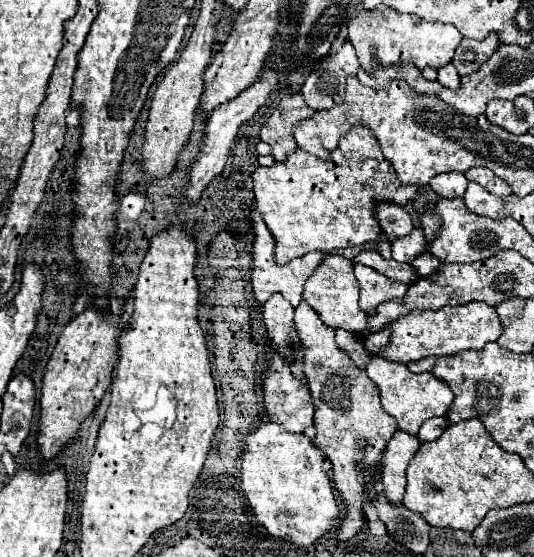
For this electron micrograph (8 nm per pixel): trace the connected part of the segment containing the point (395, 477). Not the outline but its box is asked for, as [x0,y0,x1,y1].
[382,431,420,505]

